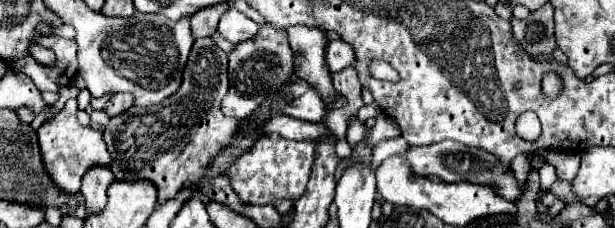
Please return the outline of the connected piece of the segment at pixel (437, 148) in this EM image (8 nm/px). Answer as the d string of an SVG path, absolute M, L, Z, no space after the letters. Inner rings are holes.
M443 140L443 142L431 144L431 146L419 146L419 148L413 146L405 154L405 158L409 160L409 164L413 164L413 170L421 172L423 176L429 176L435 180L445 180L445 182L469 180L473 184L481 184L481 186L491 188L493 192L497 192L499 196L503 196L505 200L511 200L511 202L517 202L523 196L525 186L527 186L525 182L519 184L513 168L505 166L491 152L487 152L483 148L469 148L469 146L459 144L455 140Z

